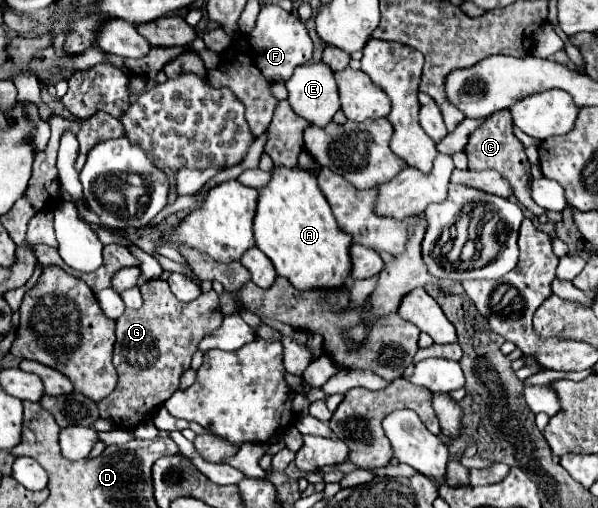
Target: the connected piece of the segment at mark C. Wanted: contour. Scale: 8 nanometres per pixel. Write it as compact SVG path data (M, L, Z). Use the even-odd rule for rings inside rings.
M496 111L494 115L490 115L468 139L468 145L464 149L464 153L468 155L468 169L474 171L484 171L484 169L494 169L498 171L512 187L514 197L518 199L520 205L524 205L528 211L532 211L536 217L544 213L542 207L538 207L532 197L530 197L530 161L524 153L524 145L520 143L520 139L514 135L514 125L512 125L512 117L508 115L508 111Z

